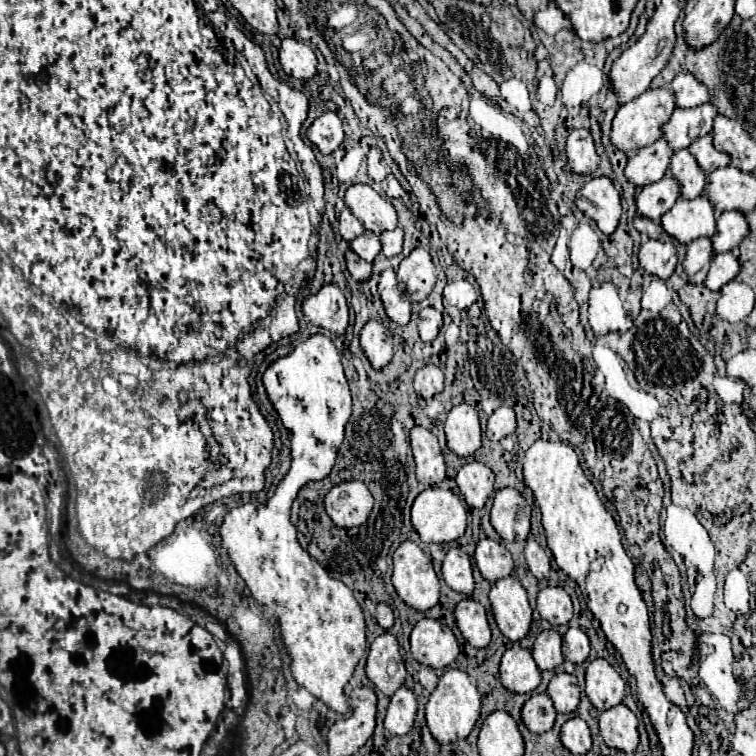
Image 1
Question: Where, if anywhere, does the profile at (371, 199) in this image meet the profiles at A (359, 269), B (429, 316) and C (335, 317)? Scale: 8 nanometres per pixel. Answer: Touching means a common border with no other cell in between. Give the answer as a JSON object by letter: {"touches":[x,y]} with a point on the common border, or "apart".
{"A":"apart","B":"apart","C":"apart"}

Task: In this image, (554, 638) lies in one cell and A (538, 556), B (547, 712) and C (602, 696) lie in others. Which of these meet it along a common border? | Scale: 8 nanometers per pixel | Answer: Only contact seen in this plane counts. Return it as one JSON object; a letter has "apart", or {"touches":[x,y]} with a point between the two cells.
{"A":"apart","B":"apart","C":"apart"}

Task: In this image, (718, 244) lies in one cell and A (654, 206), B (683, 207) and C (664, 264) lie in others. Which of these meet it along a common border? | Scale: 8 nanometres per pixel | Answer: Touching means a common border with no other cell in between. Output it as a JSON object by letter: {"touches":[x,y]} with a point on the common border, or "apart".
{"A":"apart","B":{"touches":[715,226]},"C":"apart"}

